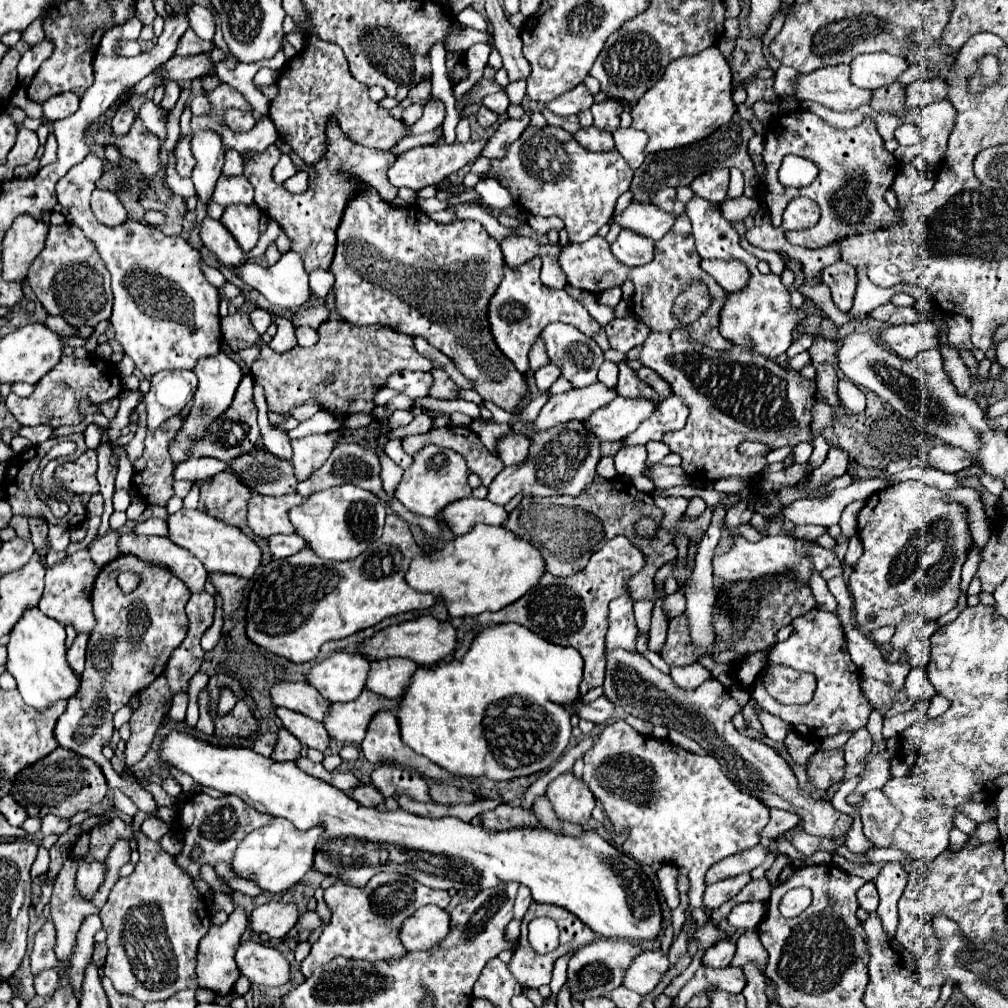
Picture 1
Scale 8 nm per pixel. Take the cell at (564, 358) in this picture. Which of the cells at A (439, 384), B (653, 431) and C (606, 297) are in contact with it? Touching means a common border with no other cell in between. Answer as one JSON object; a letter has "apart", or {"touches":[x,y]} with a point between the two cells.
{"A":"apart","B":"apart","C":"apart"}

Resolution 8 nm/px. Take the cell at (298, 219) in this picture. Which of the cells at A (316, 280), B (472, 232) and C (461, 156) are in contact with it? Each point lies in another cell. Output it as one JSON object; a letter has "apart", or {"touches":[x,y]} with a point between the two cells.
{"A":{"touches":[319,268]},"B":{"touches":[344,211]},"C":{"touches":[387,175]}}

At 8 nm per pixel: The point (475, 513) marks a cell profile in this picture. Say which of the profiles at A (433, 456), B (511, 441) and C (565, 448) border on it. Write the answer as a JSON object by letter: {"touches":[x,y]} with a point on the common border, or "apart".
{"A":{"touches":[450,503]},"B":"apart","C":{"touches":[493,502]}}

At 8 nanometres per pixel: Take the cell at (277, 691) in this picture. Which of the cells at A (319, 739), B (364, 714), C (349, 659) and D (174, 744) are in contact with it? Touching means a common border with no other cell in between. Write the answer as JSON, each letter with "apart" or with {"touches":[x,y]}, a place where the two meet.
{"A":{"touches":[299,713]},"B":{"touches":[326,713]},"C":{"touches":[317,691]},"D":"apart"}

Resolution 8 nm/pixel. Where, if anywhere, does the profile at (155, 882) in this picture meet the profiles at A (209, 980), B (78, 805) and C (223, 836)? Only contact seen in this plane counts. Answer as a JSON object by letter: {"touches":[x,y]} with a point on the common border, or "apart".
{"A":{"touches":[195,963]},"B":"apart","C":{"touches":[189,875]}}

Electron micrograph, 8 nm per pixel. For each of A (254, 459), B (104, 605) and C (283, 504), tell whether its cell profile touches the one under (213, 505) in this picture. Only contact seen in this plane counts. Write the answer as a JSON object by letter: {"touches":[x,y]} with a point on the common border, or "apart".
{"A":{"touches":[238,479]},"B":"apart","C":{"touches":[246,510]}}

